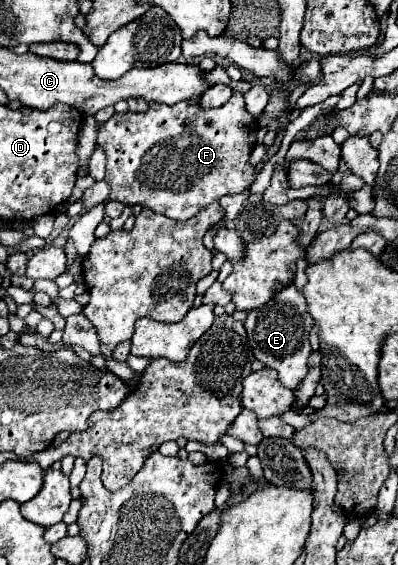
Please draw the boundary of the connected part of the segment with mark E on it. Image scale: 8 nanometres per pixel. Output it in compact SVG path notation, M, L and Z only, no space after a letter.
M293 283L275 293L275 297L271 297L271 303L273 305L263 305L259 309L249 311L245 319L249 345L259 361L263 361L267 367L279 373L279 381L285 387L297 389L299 381L307 373L307 357L311 355L309 333L313 327L313 319L307 311L305 299L301 297L301 293Z

